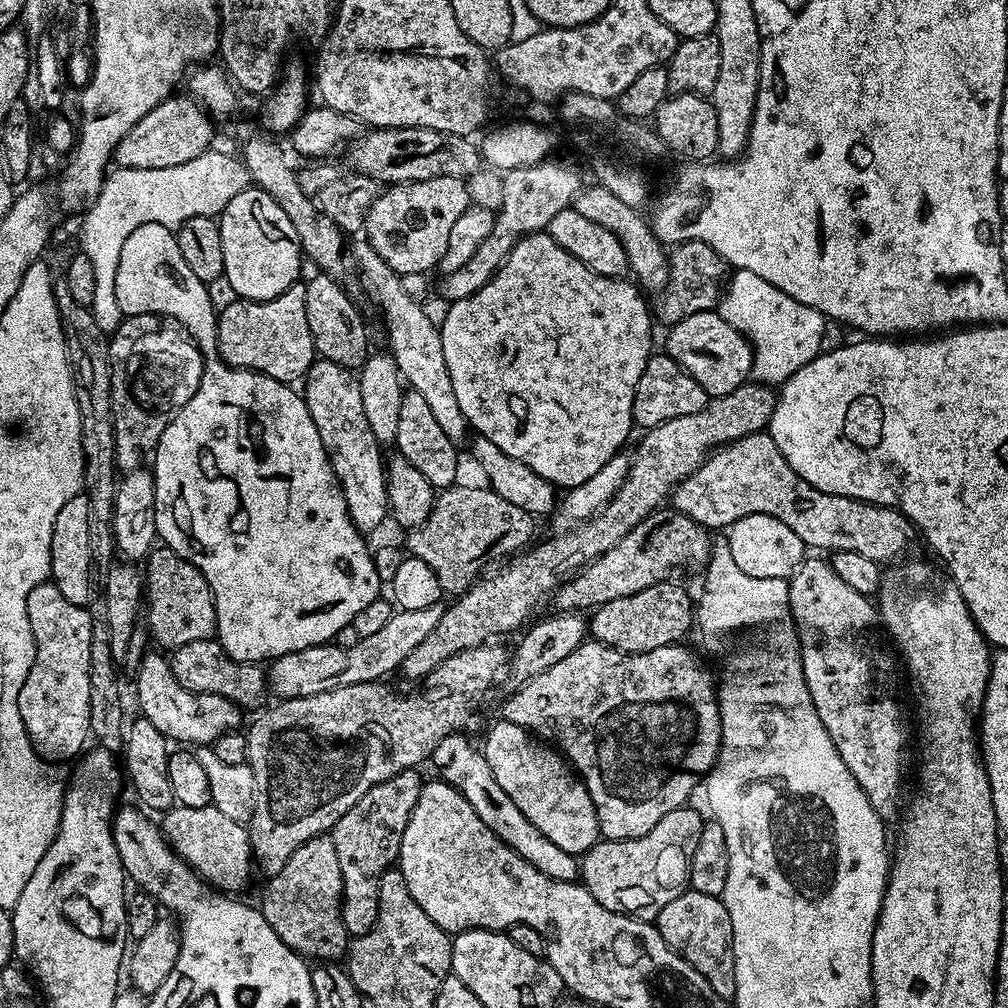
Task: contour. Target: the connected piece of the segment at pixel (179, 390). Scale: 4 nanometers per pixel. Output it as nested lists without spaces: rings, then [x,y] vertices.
[[[142,314],[121,319],[119,328],[111,333],[108,349],[112,367],[112,425],[116,431],[116,467],[121,473],[135,472],[141,467],[144,455],[160,443],[166,426],[194,398],[204,377],[204,355],[192,337],[163,316]]]

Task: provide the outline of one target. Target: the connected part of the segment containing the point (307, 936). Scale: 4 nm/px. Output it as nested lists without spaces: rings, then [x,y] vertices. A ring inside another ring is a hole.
[[[331,835],[315,836],[298,846],[298,850],[290,854],[290,862],[267,883],[262,911],[274,934],[278,934],[286,946],[305,958],[313,956],[323,962],[339,961],[347,953],[350,937],[340,909],[344,883],[338,866],[338,850],[334,850]]]

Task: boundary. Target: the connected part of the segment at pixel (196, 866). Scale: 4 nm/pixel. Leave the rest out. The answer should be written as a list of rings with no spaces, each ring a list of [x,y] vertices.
[[[212,803],[197,808],[169,808],[162,816],[162,831],[176,853],[213,889],[225,894],[240,894],[251,882],[254,857],[248,828],[241,821],[226,818],[226,814]]]

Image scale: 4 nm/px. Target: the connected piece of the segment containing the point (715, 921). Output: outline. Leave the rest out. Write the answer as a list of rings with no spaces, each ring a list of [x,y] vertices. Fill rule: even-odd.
[[[689,890],[674,898],[674,902],[666,902],[654,923],[668,947],[673,948],[690,966],[694,966],[694,970],[698,970],[698,974],[702,974],[706,982],[710,982],[710,990],[714,990],[718,998],[735,1001],[732,927],[730,914],[721,897]]]

